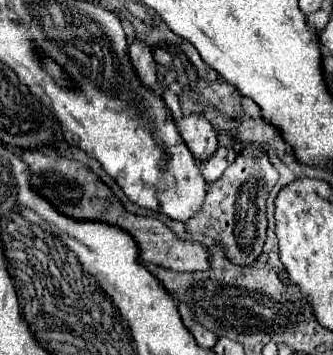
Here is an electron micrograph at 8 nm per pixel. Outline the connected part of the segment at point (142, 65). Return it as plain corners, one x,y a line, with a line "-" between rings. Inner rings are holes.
135,41
129,47
129,57
131,57
131,65
133,65
139,81
151,89
157,83
157,65
153,61
149,45
143,41

